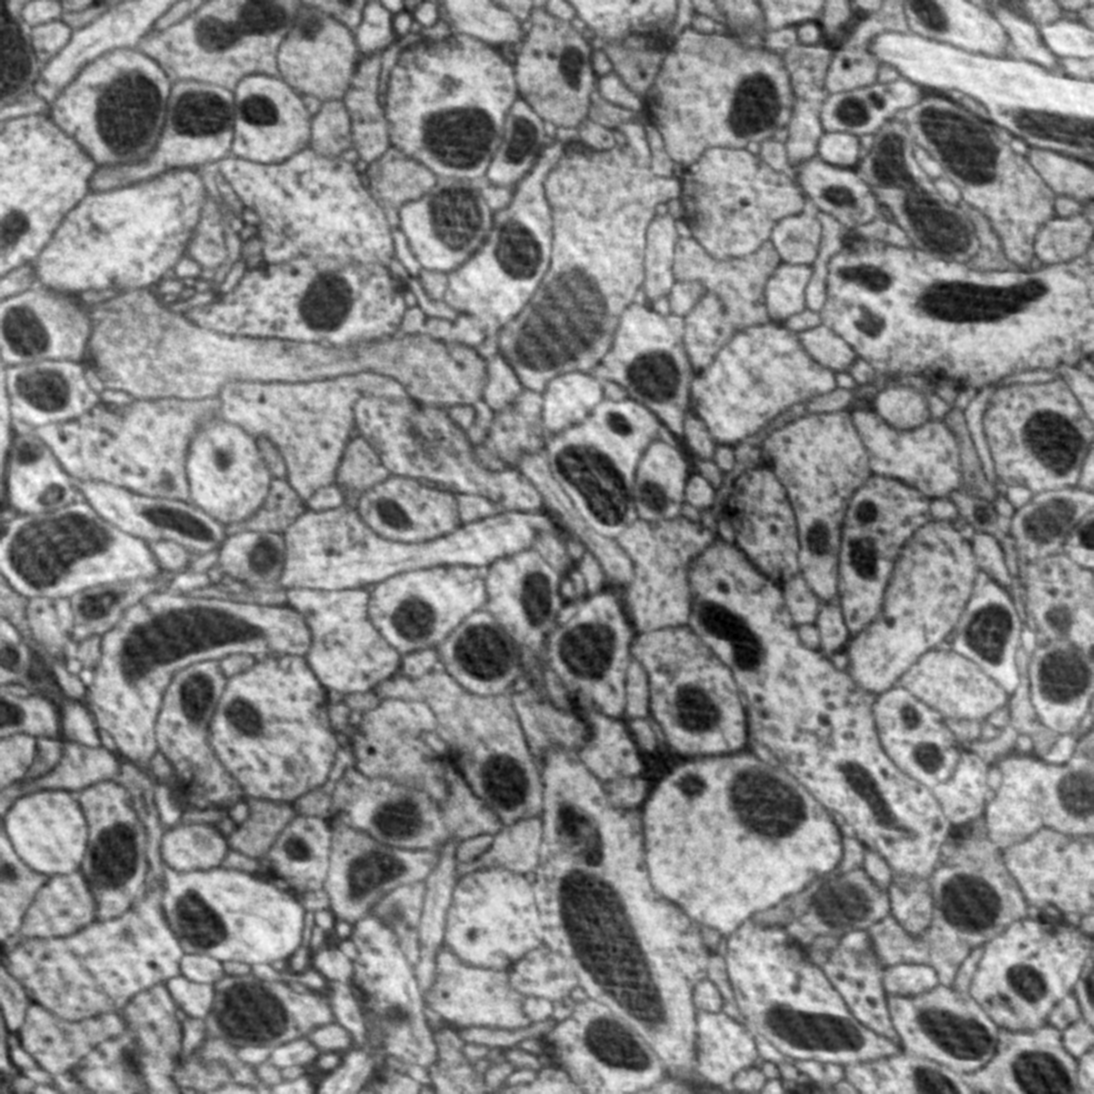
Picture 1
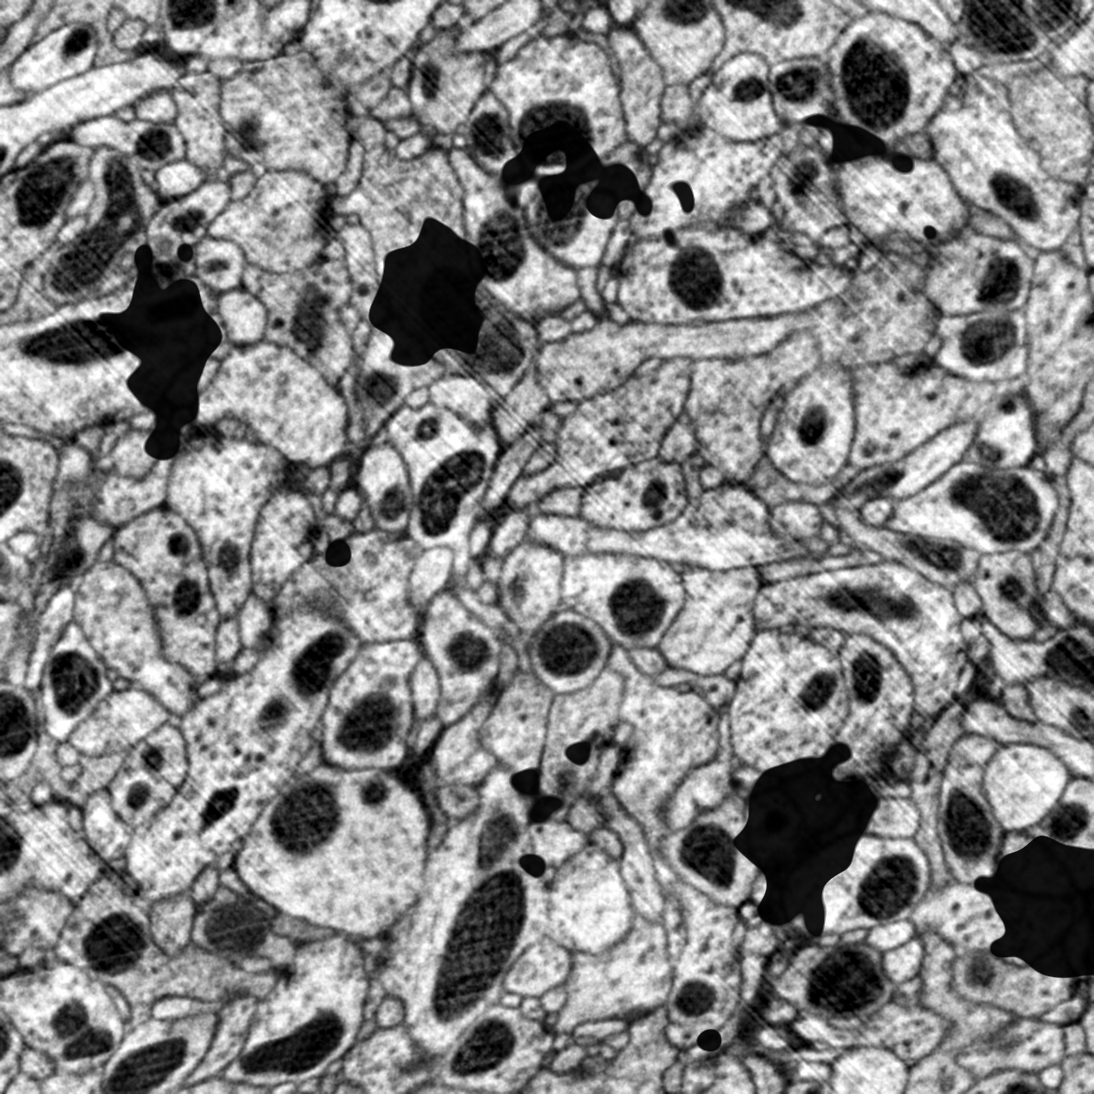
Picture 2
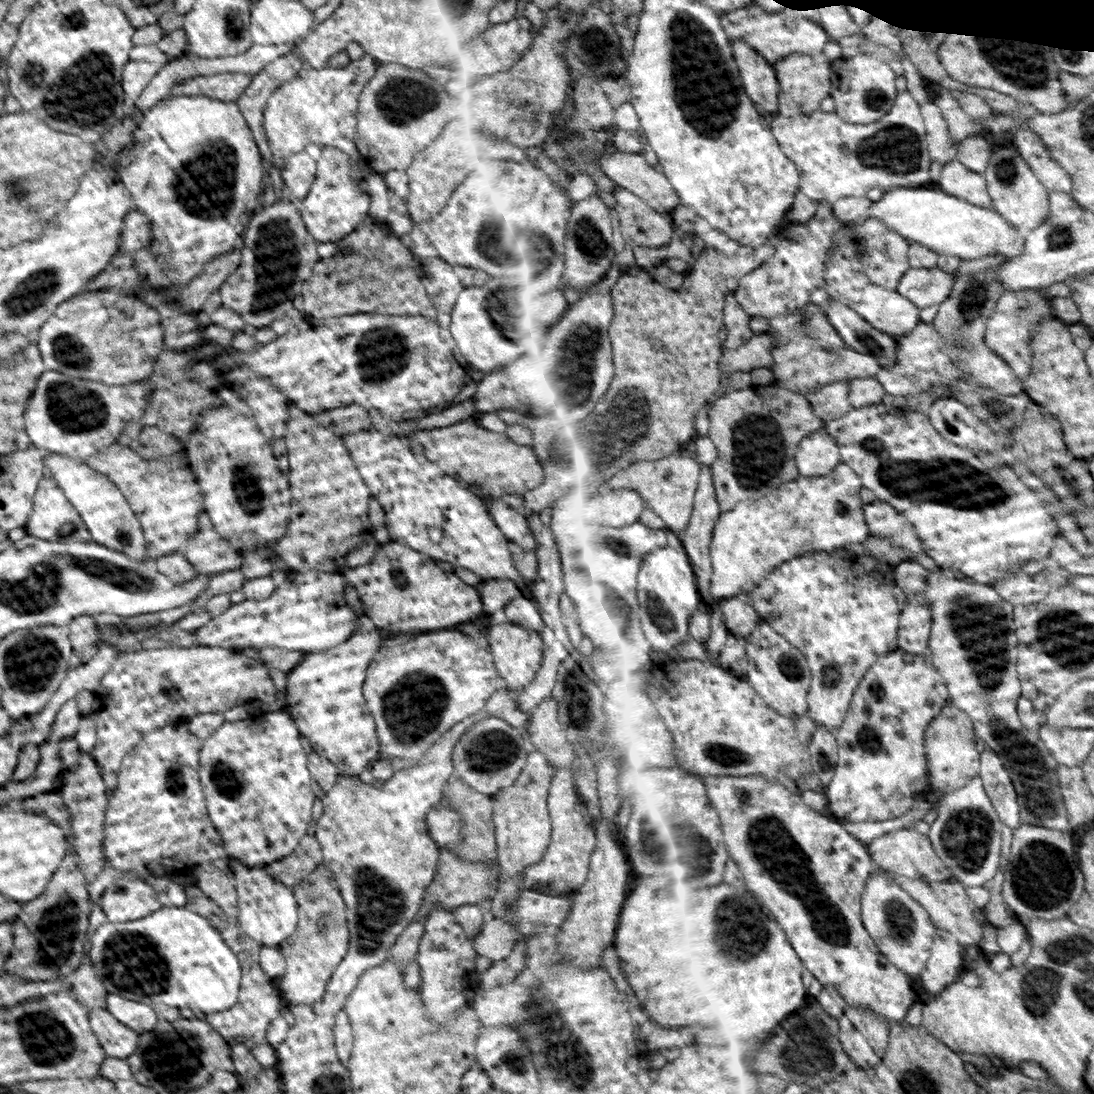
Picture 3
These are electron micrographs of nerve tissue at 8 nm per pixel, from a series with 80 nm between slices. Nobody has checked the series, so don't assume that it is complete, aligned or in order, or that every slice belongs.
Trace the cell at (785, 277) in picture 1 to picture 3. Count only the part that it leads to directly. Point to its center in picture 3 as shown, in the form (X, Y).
(815, 454)

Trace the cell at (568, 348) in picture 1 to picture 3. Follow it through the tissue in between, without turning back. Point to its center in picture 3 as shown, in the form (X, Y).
(666, 347)

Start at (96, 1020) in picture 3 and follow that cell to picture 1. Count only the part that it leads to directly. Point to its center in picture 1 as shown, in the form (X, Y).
(191, 999)

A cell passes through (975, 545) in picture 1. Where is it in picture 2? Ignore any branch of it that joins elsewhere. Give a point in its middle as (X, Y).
(55, 618)

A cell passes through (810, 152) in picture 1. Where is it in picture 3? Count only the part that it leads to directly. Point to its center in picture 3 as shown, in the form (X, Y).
(882, 255)

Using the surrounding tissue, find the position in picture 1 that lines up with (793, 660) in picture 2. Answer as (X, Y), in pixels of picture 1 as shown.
(266, 686)

